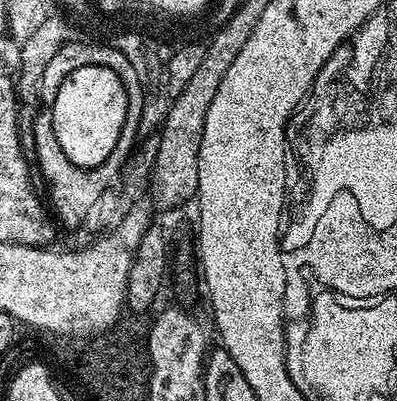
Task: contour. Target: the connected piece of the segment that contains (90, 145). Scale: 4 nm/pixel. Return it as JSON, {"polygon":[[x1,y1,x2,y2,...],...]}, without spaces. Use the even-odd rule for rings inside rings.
{"polygon":[[82,67,66,76,65,82,58,88,57,99,50,107,50,113,52,131,56,134,64,157,71,160,73,167,101,166,118,144,126,120,127,94,122,80,110,68]]}

